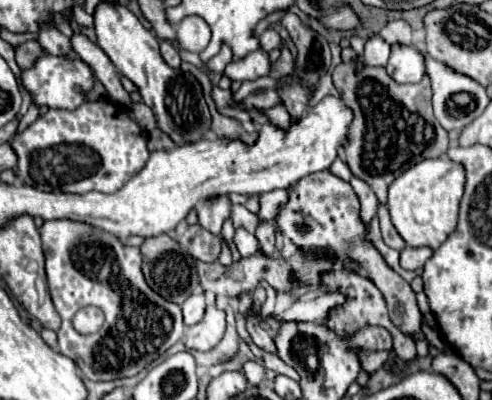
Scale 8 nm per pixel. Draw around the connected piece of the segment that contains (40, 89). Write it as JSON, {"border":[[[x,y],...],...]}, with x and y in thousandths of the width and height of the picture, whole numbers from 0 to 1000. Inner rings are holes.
{"border":[[[91,138],[91,143],[75,148],[63,173],[47,178],[43,198],[47,198],[47,213],[63,228],[67,253],[79,268],[96,263],[96,268],[112,268],[112,273],[152,273],[152,268],[161,268],[173,253],[169,228],[181,228],[189,218],[189,203],[193,203],[189,178],[173,158],[165,158],[165,148],[157,138],[148,138],[148,143]]]}

